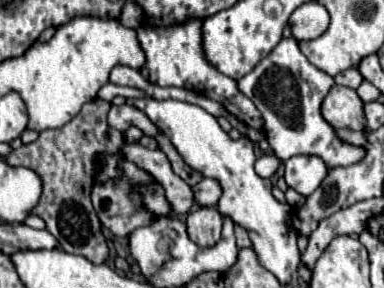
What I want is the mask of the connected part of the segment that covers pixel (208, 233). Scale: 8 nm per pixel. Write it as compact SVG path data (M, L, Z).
M215 206L191 210L187 216L187 234L189 238L199 246L211 246L217 244L221 238L221 226L223 216L217 212Z

